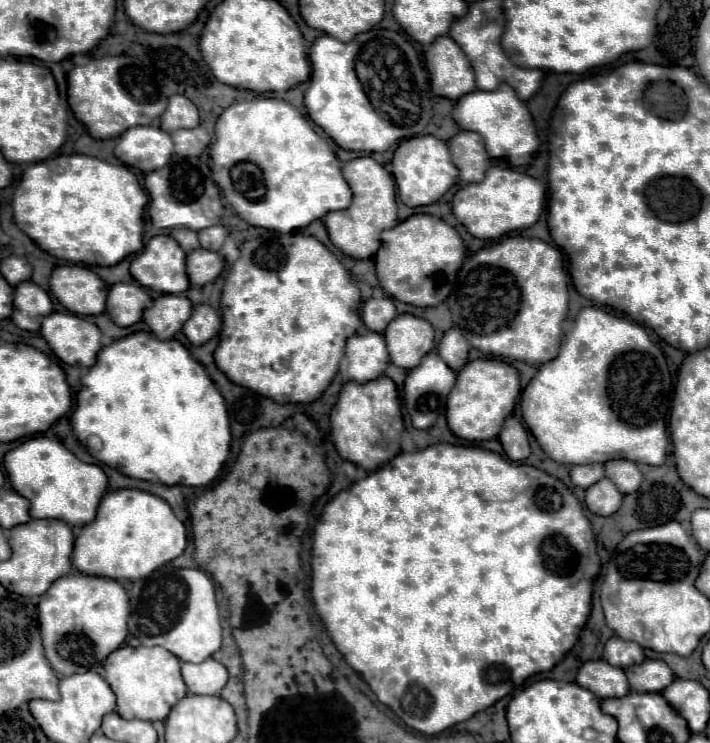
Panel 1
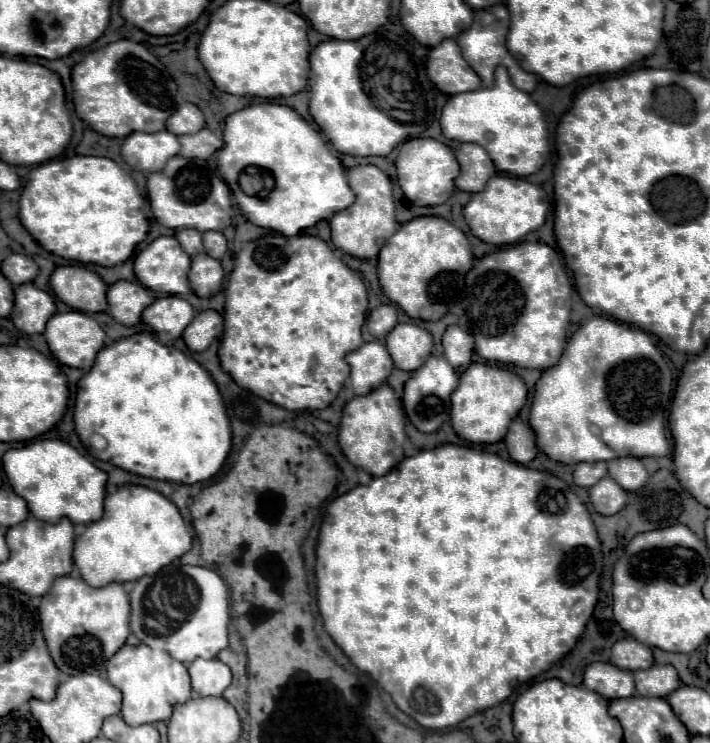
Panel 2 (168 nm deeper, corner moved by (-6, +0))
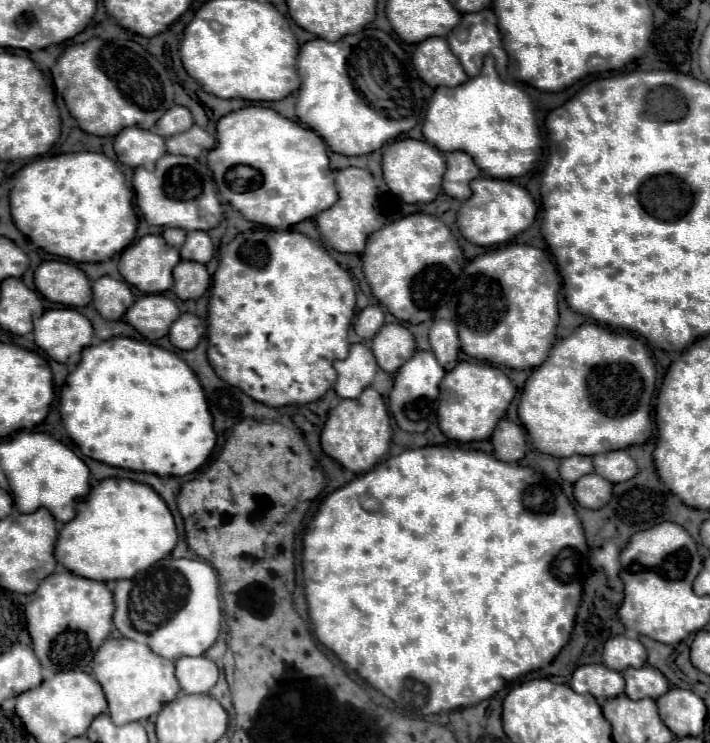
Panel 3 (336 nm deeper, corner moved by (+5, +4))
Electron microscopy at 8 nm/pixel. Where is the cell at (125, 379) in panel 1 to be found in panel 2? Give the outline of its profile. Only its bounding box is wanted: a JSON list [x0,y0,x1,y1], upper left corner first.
[75,333,232,483]

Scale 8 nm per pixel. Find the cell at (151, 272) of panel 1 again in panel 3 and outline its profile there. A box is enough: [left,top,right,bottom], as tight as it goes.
[120,235,180,293]

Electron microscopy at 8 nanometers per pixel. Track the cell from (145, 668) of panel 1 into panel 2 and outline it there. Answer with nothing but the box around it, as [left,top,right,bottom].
[107,645,191,725]

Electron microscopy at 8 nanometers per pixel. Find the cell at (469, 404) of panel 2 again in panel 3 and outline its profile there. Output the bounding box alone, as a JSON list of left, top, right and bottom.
[438,361,516,443]

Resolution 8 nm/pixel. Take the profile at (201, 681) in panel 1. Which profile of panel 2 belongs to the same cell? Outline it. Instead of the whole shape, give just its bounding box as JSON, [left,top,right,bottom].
[189,659,231,697]

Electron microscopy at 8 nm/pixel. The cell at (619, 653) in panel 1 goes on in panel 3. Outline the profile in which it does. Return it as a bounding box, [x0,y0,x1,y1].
[604,635,646,671]

